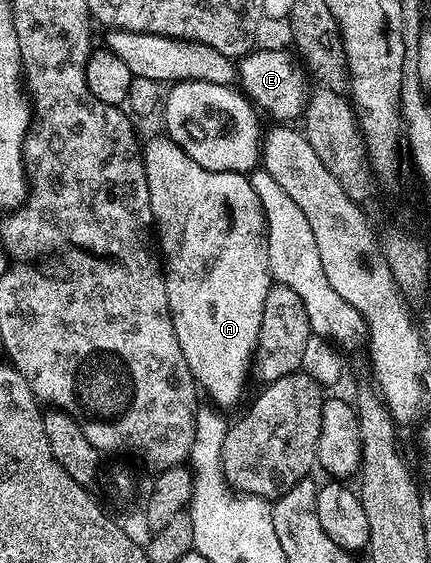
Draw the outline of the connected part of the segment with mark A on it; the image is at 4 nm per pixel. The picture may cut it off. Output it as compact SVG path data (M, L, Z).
M151 166L151 181L148 182L151 211L157 227L157 246L161 251L162 261L165 263L166 278L164 282L168 292L168 306L171 309L173 328L176 330L177 340L180 341L181 352L184 353L185 360L188 361L188 368L192 370L192 375L201 387L202 393L206 397L208 394L212 398L208 399L216 407L235 406L243 394L243 389L247 386L247 373L251 370L251 358L253 362L253 355L259 345L259 333L263 324L267 293L271 291L273 285L271 261L267 258L267 215L263 211L264 199L259 198L254 184L247 179L250 177L243 172L234 170L217 172L216 170L206 170L200 166L197 170L187 170L187 174L195 174L195 178L159 178L159 174L155 174L155 166Z

